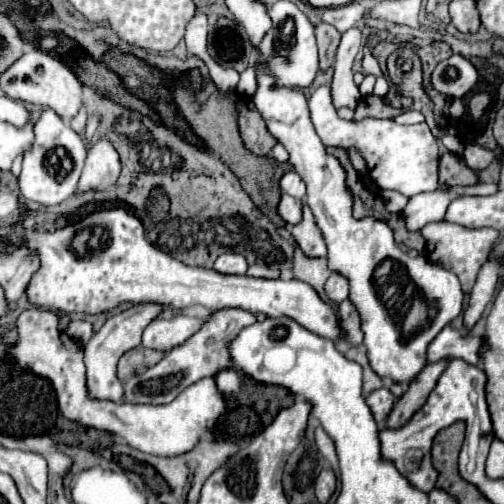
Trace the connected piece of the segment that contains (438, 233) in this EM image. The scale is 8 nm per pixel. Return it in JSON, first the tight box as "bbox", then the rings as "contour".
{"bbox":[421,221,499,293],"contour":[[[447,221],[427,223],[421,229],[421,235],[427,241],[427,255],[429,255],[429,259],[433,263],[453,271],[459,277],[459,281],[463,283],[465,293],[469,293],[471,287],[475,285],[479,269],[483,267],[483,263],[489,257],[489,251],[493,249],[495,241],[499,239],[499,231],[495,231],[495,229],[467,229],[467,227],[459,227],[455,223],[447,223]]]}

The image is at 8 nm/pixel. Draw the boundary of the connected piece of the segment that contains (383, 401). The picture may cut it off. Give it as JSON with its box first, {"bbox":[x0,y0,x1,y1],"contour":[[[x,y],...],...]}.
{"bbox":[367,387,395,427],"contour":[[[381,387],[381,389],[373,391],[373,393],[367,397],[367,405],[369,405],[369,409],[371,409],[371,413],[373,413],[377,425],[383,427],[387,415],[393,411],[395,397],[393,397],[393,393],[391,393],[389,389]]]}

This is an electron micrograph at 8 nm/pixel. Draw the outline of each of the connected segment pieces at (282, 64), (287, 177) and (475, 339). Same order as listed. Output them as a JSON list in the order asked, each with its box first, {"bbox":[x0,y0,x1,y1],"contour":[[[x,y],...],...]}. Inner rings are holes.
[{"bbox":[237,1,319,95],"contour":[[[277,1],[269,9],[269,17],[273,21],[273,27],[271,27],[271,31],[267,31],[267,35],[263,37],[263,41],[257,47],[257,53],[259,53],[257,63],[251,65],[251,67],[247,67],[247,71],[241,73],[241,81],[237,85],[237,91],[239,93],[253,95],[257,91],[257,71],[263,71],[263,73],[271,75],[275,79],[275,85],[273,87],[277,87],[277,89],[279,87],[307,89],[313,83],[313,79],[315,79],[315,75],[319,71],[319,57],[317,57],[317,43],[315,43],[315,27],[307,19],[307,15],[297,5],[293,5],[291,1]],[[289,17],[295,21],[295,33],[291,37],[291,47],[283,49],[283,47],[279,47],[273,41],[275,41],[275,35],[279,33],[277,31],[279,29],[279,23],[285,23]]]},{"bbox":[281,171,305,199],"contour":[[[289,171],[281,177],[281,191],[295,197],[295,199],[303,199],[305,197],[305,183],[295,171]]]},{"bbox":[427,325,485,367],"contour":[[[447,325],[431,341],[431,347],[427,349],[427,361],[435,363],[441,359],[459,357],[475,367],[481,367],[481,363],[483,363],[481,349],[483,347],[485,347],[485,337],[475,335],[473,331],[467,331],[467,329],[457,329],[453,325]]]}]

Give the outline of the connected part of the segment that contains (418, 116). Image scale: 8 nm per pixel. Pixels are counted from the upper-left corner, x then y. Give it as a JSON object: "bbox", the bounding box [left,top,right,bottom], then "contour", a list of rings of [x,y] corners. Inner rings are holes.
{"bbox":[394,110,425,125],"contour":[[[406,110],[394,119],[401,125],[411,125],[415,123],[424,122],[425,118],[422,113],[415,110]]]}

